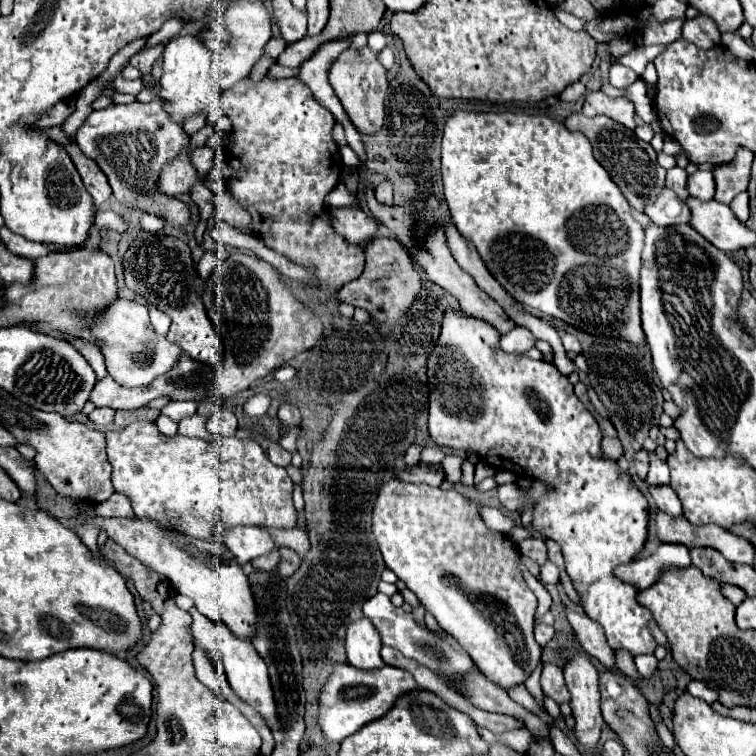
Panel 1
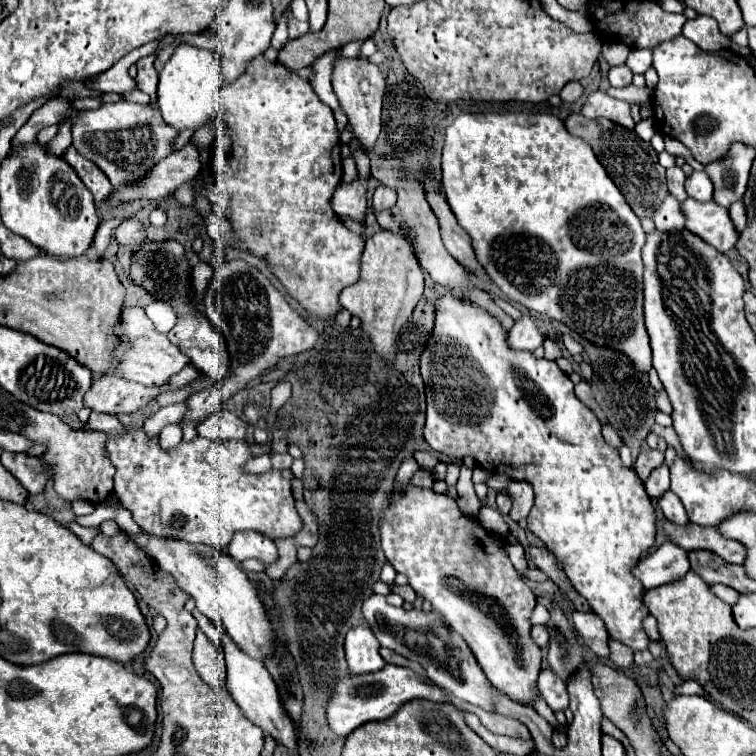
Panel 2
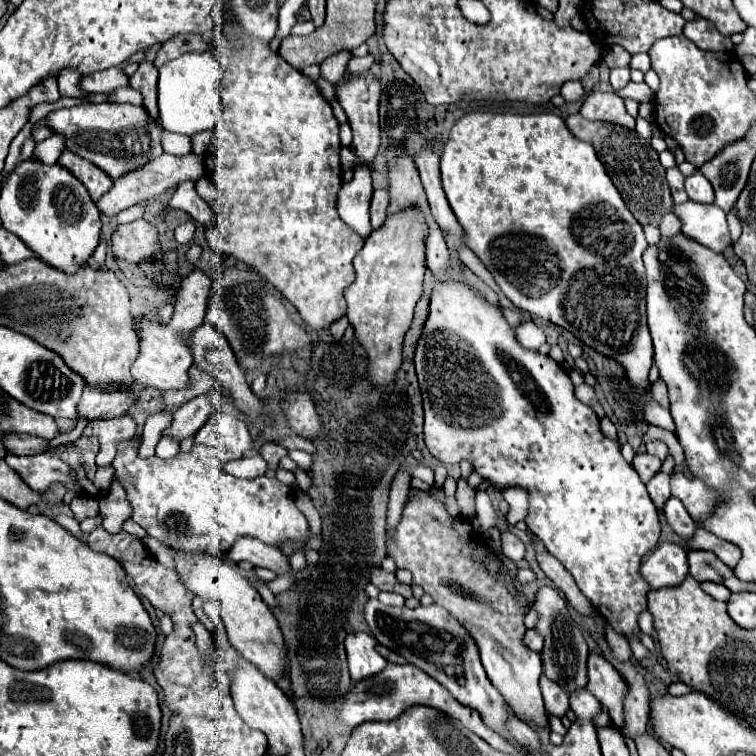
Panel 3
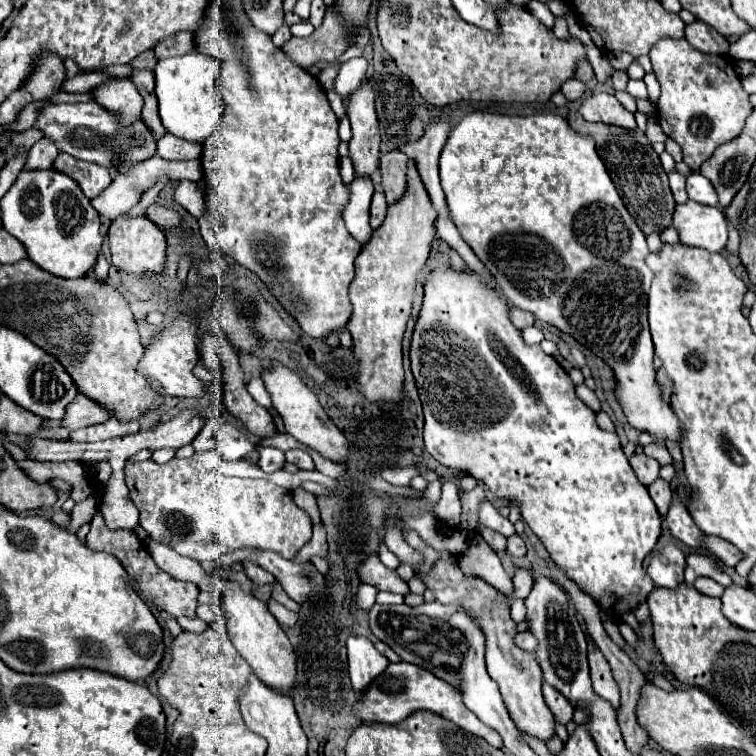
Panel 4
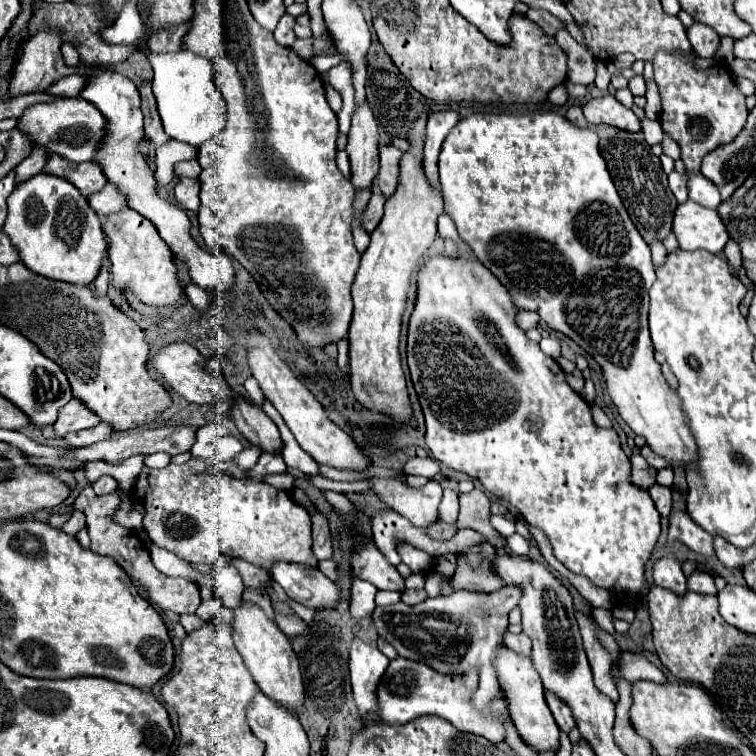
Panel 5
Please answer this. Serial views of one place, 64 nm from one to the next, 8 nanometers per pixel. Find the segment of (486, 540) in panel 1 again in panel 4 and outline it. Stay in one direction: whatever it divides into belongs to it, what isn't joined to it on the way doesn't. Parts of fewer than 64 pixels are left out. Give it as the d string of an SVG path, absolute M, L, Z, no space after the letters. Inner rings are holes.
M416 532L404 534L404 540L412 548L416 548L416 550L420 550L424 554L424 562L416 570L416 574L434 592L436 600L440 600L440 602L462 600L464 606L470 610L470 614L484 628L484 634L486 634L486 640L488 640L488 648L486 648L488 672L490 672L492 680L498 682L504 704L506 704L506 708L510 712L510 718L518 726L518 730L528 734L528 736L534 736L534 738L538 738L542 742L548 742L554 736L556 720L554 720L552 712L548 710L548 706L546 706L546 702L542 698L540 666L536 664L534 654L524 652L524 650L516 648L516 644L512 644L512 640L516 636L516 622L510 618L510 608L504 602L504 594L500 594L498 590L494 590L492 586L488 586L486 582L482 582L478 578L464 576L460 572L460 568L458 568L458 560L456 560L454 554L432 550L428 544L424 544L420 540L420 536Z

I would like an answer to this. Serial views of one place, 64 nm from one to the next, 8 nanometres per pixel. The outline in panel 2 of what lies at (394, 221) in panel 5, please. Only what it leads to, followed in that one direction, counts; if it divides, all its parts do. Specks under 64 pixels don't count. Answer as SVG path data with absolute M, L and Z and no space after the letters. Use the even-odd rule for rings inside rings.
M380 230L366 240L366 248L360 258L360 278L356 284L342 290L340 302L352 316L360 318L362 332L368 334L374 352L386 366L396 358L396 338L408 324L418 300L422 298L422 290L424 274L412 242L404 234Z

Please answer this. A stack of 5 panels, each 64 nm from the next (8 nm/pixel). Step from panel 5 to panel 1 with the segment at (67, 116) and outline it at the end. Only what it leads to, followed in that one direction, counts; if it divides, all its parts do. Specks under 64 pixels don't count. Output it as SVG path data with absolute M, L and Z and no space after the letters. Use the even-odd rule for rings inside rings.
M152 100L148 104L110 104L108 108L92 112L74 136L74 142L84 156L102 168L118 200L124 200L146 212L154 212L174 226L184 226L190 222L188 206L172 196L156 196L152 188L156 188L160 168L166 164L166 160L172 160L172 156L176 156L176 152L180 152L188 140L190 138L182 126L172 122L164 112L162 100Z

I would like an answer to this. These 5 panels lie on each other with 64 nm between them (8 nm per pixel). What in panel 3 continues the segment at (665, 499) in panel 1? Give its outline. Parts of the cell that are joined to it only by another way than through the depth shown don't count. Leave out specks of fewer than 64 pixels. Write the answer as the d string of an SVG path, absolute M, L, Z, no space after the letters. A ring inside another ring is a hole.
M670 498L670 500L666 502L666 506L664 506L664 516L666 516L666 522L672 526L672 530L674 530L680 538L688 540L688 538L694 536L694 532L696 532L696 522L690 518L690 514L686 512L684 504L682 504L678 498Z

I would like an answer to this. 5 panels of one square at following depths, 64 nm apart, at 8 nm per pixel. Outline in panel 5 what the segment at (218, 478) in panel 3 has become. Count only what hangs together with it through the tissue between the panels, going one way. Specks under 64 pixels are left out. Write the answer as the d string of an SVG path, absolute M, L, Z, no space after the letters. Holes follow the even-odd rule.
M188 460L182 466L172 462L162 470L152 470L144 466L134 486L132 506L144 516L144 530L156 546L174 552L178 558L190 564L212 566L218 556L232 556L242 558L264 570L268 570L274 562L318 566L318 558L312 554L308 510L298 506L288 492L282 492L266 482L252 482L248 478L212 476L206 472L206 468L208 466L202 460Z

